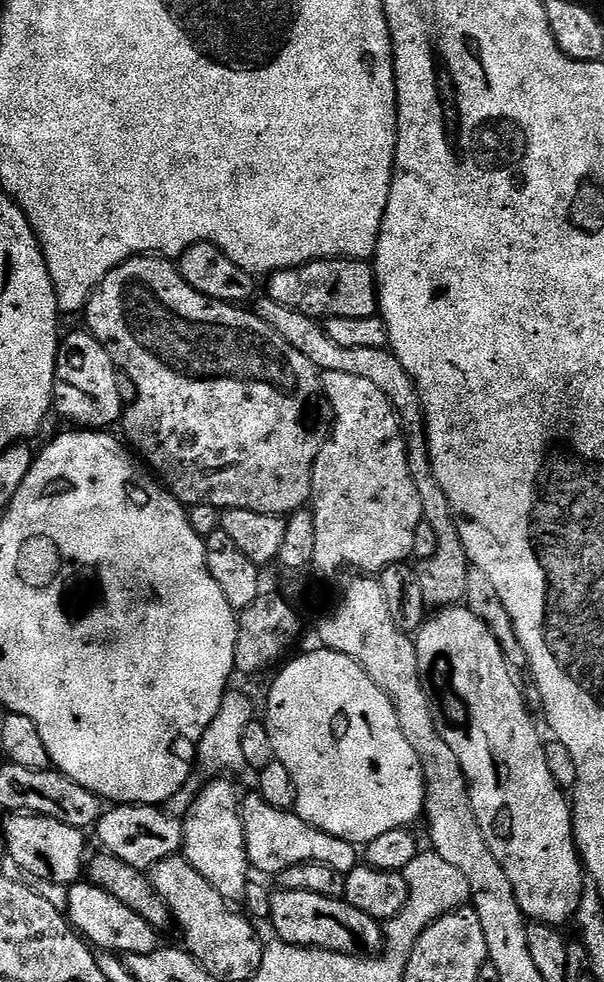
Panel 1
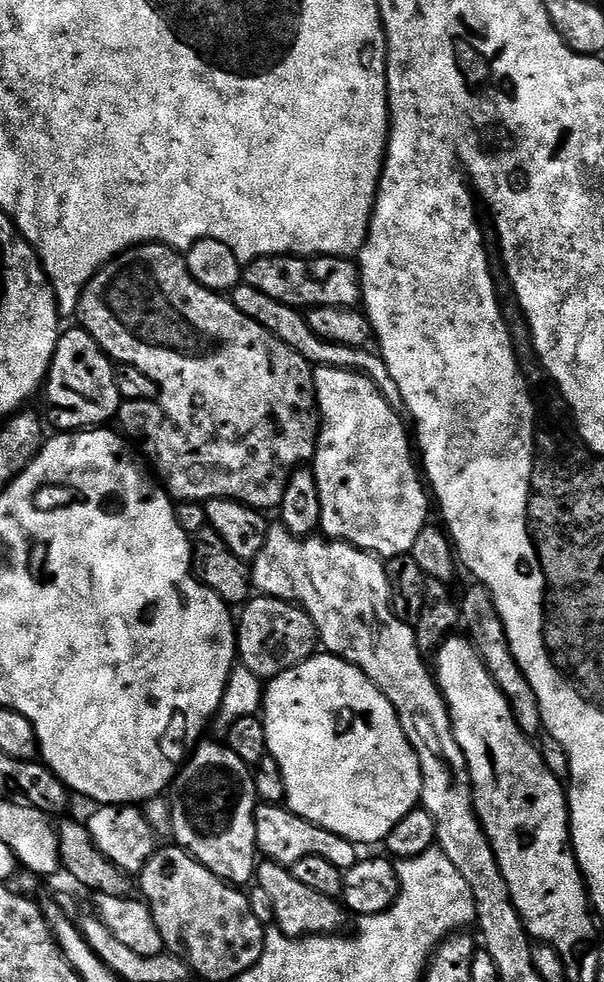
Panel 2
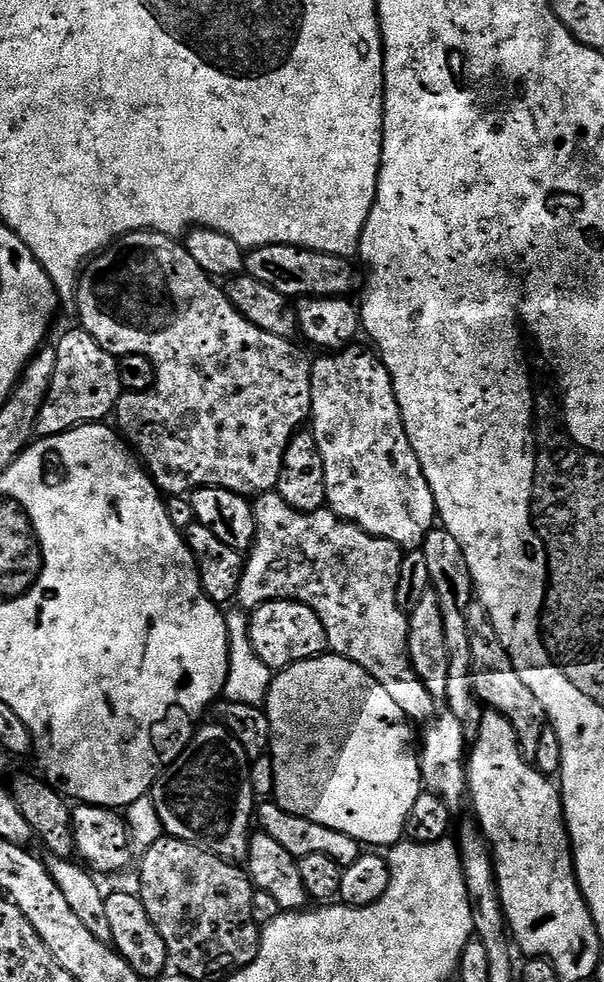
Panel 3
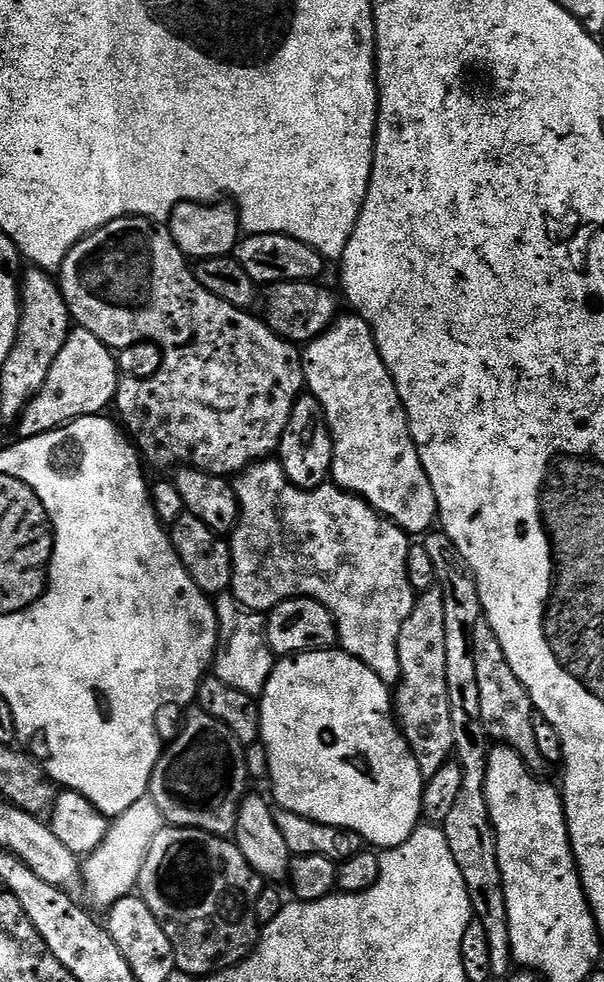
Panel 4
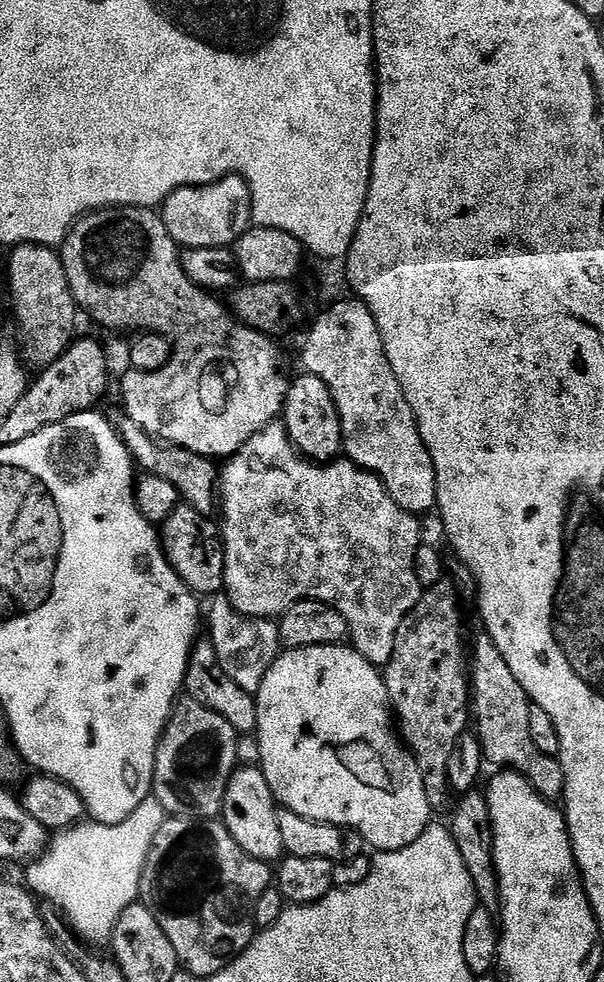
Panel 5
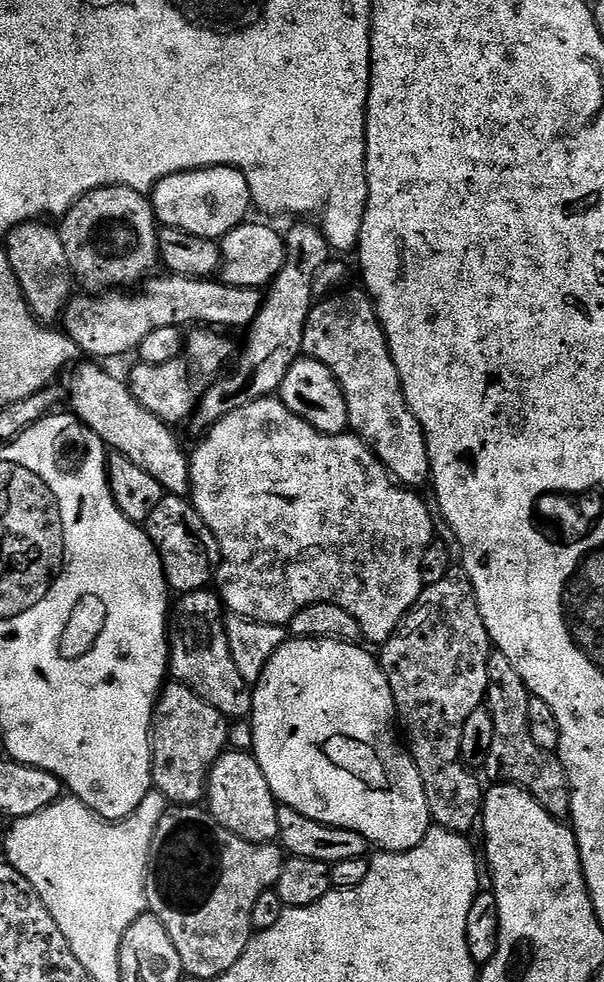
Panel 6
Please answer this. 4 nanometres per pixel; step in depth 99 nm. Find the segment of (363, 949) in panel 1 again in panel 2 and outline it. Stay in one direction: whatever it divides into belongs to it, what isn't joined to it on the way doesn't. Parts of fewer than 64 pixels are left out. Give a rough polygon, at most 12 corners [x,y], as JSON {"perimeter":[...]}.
{"perimeter":[[265,859],[254,880],[287,936],[334,936],[350,916]]}

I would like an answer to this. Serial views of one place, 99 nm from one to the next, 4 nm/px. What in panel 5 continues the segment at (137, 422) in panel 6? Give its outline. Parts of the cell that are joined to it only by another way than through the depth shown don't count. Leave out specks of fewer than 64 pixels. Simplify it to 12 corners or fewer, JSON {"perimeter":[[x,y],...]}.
{"perimeter":[[125,414],[115,417],[141,473],[158,474],[181,501],[211,517],[218,464],[161,446]]}

